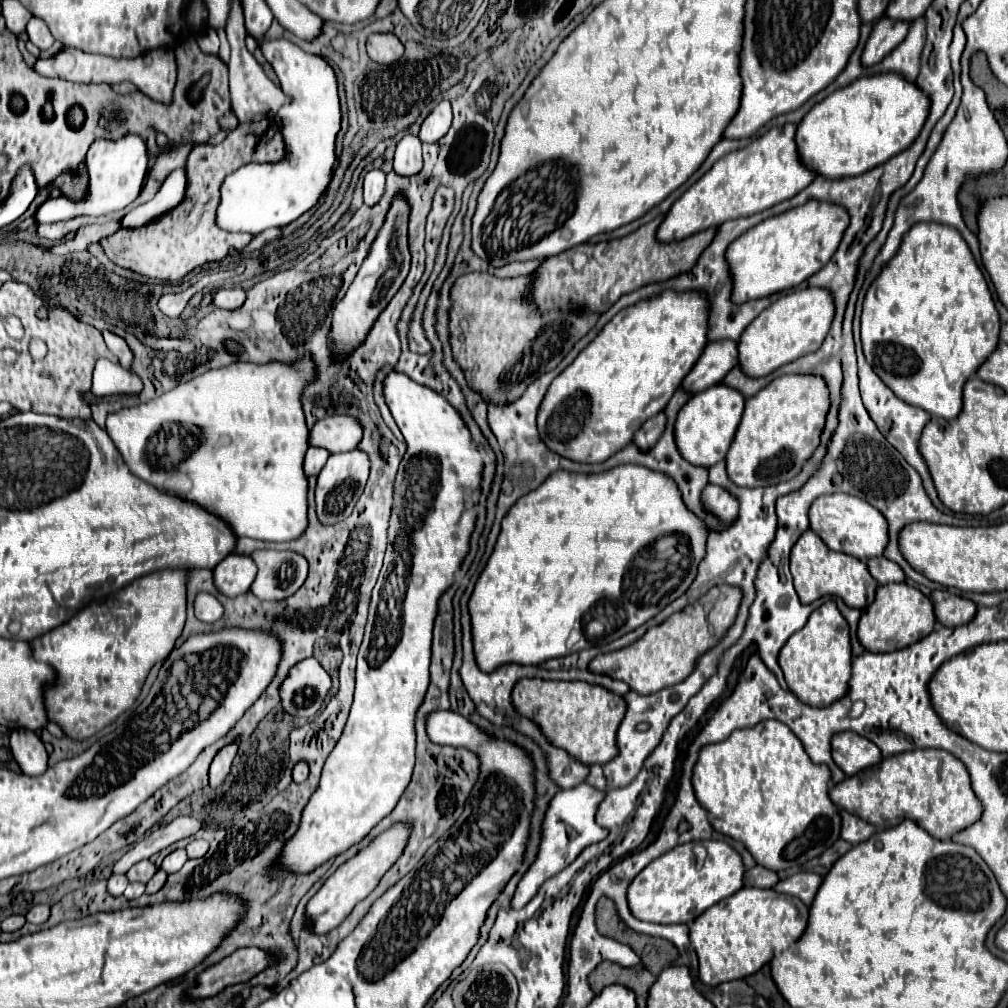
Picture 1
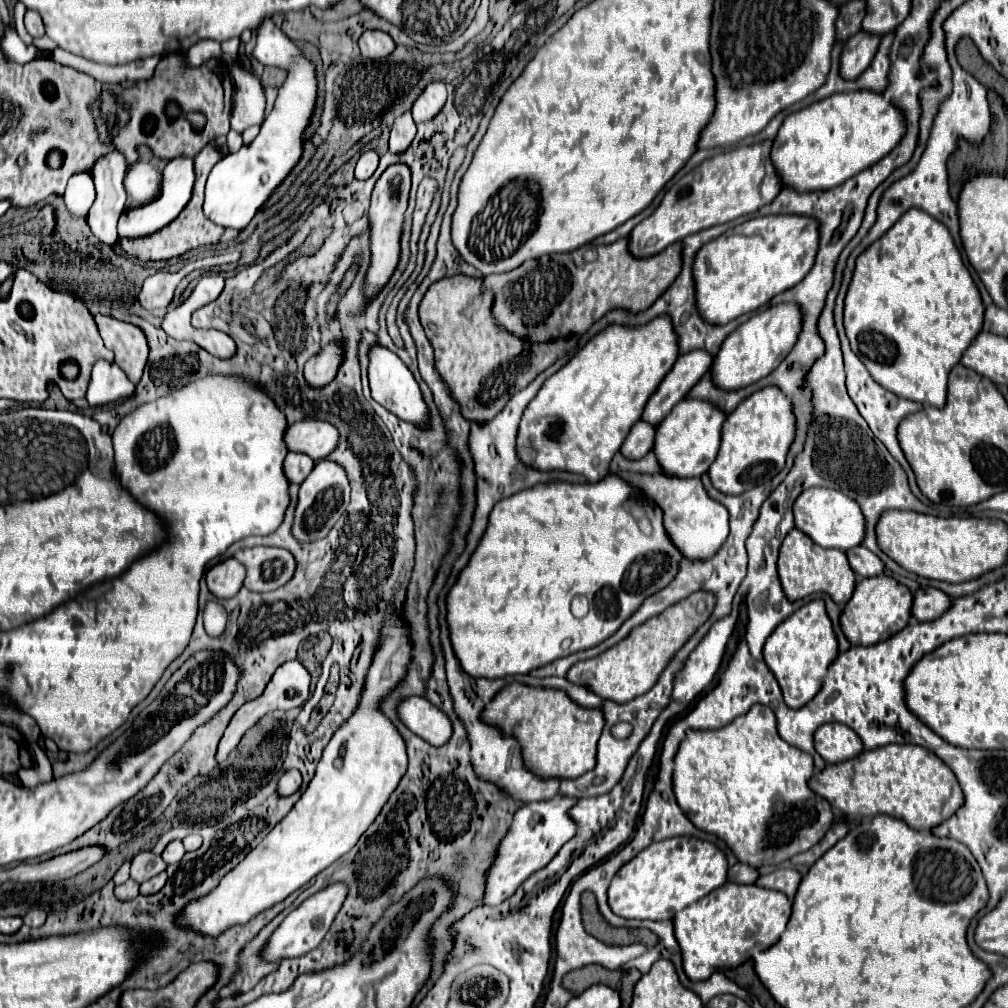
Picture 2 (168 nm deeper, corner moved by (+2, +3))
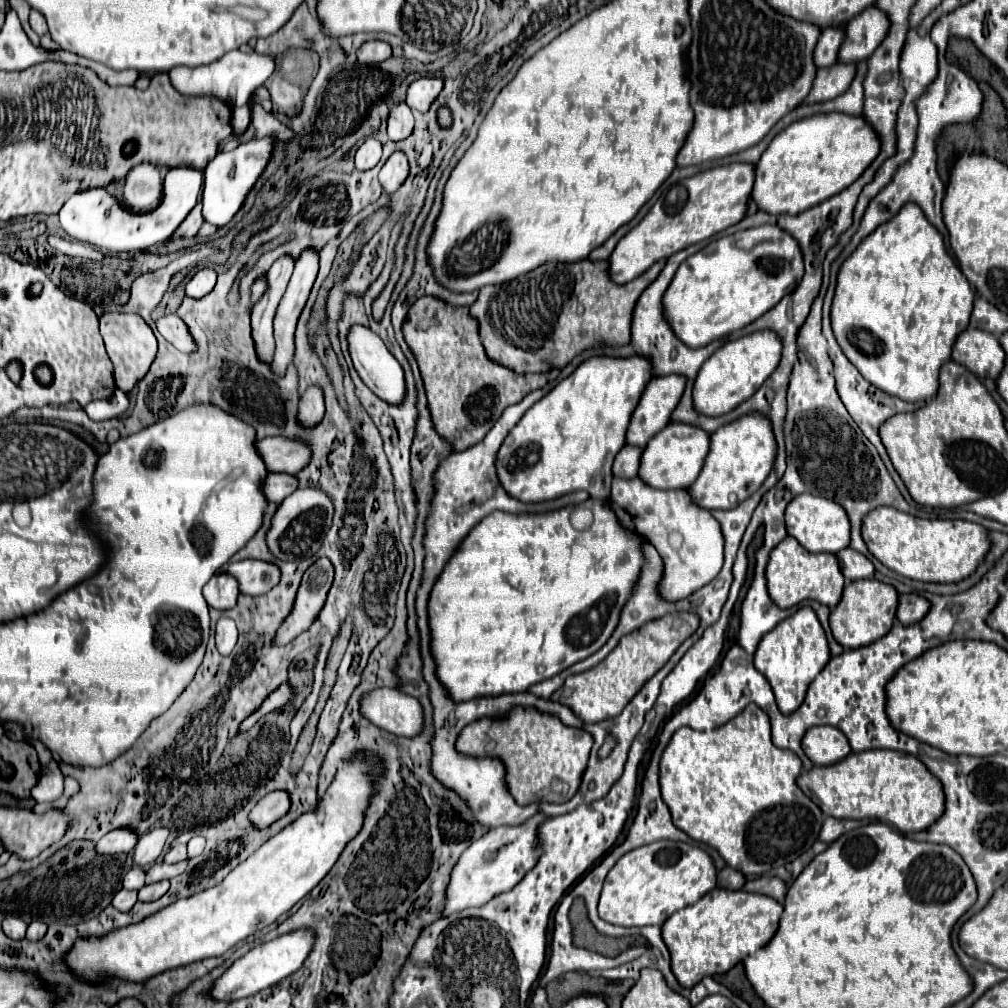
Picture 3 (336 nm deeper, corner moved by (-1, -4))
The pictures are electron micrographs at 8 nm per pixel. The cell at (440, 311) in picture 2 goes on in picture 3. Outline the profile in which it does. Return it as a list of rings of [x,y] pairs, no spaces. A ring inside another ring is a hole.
[[[420,297],[410,307],[402,333],[418,361],[434,429],[452,445],[452,451],[464,451],[480,443],[508,405],[520,403],[530,391],[542,389],[558,375],[558,371],[516,375],[490,361],[480,343],[478,321],[470,317],[468,307],[452,307],[434,297]]]

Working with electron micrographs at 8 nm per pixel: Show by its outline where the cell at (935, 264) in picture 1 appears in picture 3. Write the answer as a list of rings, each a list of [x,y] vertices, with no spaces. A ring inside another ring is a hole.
[[[906,203],[898,215],[894,215],[888,223],[878,225],[876,231],[872,231],[866,239],[862,239],[862,243],[852,251],[852,255],[840,265],[838,279],[836,279],[836,291],[834,291],[834,299],[832,299],[832,309],[830,309],[830,321],[832,321],[834,337],[836,337],[842,353],[850,359],[850,363],[862,373],[862,377],[868,383],[872,383],[874,387],[878,387],[878,389],[894,395],[894,397],[900,397],[904,401],[912,401],[914,403],[914,401],[930,401],[936,395],[940,365],[950,359],[954,339],[968,327],[972,305],[974,305],[972,287],[970,287],[968,279],[962,275],[962,271],[958,269],[958,265],[954,263],[954,259],[948,255],[948,251],[944,247],[942,235],[936,231],[936,227],[932,227],[926,221],[922,209],[916,203]]]

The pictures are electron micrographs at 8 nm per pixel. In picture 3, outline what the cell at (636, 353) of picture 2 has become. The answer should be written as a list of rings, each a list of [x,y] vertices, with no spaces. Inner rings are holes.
[[[590,357],[588,361],[584,361],[570,377],[560,381],[548,395],[536,401],[514,425],[510,435],[502,441],[496,461],[498,481],[502,483],[502,489],[522,503],[552,501],[580,489],[588,491],[592,499],[608,499],[612,483],[612,461],[616,453],[624,447],[630,415],[636,409],[638,399],[650,379],[652,369],[646,357]]]

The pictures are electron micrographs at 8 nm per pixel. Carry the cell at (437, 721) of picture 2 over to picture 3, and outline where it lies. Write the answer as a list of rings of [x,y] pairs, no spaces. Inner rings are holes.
[[[380,687],[362,695],[360,711],[370,723],[394,735],[414,737],[422,729],[422,707],[418,699],[398,689]]]

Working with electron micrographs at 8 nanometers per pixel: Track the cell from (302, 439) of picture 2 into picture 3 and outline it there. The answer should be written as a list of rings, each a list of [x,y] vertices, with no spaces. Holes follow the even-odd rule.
[[[264,437],[258,439],[256,445],[258,455],[262,455],[262,461],[270,473],[294,475],[310,461],[310,449],[302,441],[286,437]]]

